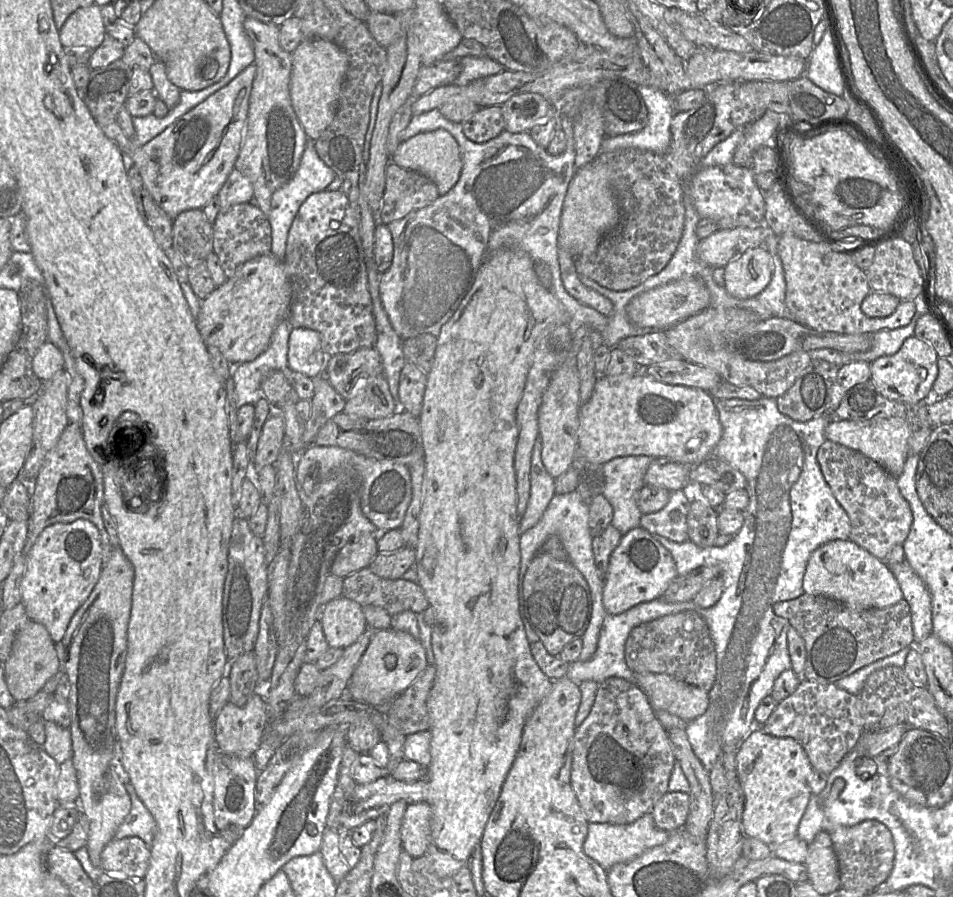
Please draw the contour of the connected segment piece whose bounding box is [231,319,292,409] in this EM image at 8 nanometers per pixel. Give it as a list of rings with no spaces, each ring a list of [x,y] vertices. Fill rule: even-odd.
[[[288,319],[282,320],[272,334],[267,350],[252,361],[232,365],[231,377],[237,396],[237,409],[245,404],[254,405],[264,397],[261,383],[270,372],[290,369],[288,350],[291,329]]]

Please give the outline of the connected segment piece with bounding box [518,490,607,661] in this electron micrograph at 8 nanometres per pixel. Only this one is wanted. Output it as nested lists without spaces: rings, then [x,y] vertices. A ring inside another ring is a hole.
[[[577,490],[566,494],[555,494],[538,523],[520,534],[520,570],[518,577],[519,613],[527,639],[530,643],[536,642],[540,639],[530,626],[525,616],[522,596],[523,580],[531,560],[538,552],[541,551],[544,542],[549,536],[557,536],[560,539],[568,555],[568,560],[583,575],[591,591],[593,605],[592,616],[587,629],[581,637],[583,646],[578,659],[580,661],[586,661],[589,660],[596,652],[600,630],[607,612],[603,605],[604,579],[595,564],[594,554],[592,551],[593,537],[589,528],[589,505],[585,503]]]

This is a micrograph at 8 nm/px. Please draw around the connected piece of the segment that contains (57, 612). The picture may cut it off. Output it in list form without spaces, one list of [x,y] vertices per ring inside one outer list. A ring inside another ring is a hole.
[[[87,519],[46,527],[26,556],[21,602],[30,620],[42,624],[54,643],[61,641],[69,622],[96,585],[102,570],[101,538]]]

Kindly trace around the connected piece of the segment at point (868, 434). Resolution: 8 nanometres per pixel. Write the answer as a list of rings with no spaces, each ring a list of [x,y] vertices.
[[[887,418],[875,422],[830,421],[825,428],[827,440],[858,451],[878,463],[891,476],[898,478],[909,456],[910,427],[902,418]]]

